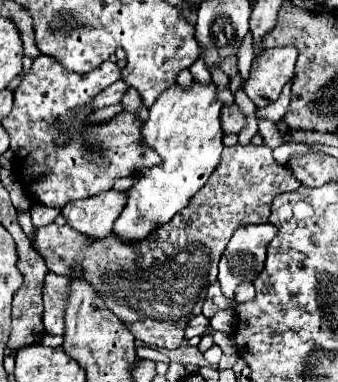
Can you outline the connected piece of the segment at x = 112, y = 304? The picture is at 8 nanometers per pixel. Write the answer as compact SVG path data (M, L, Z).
M237 143L233 147L223 149L221 163L211 173L209 181L195 193L195 197L189 199L189 205L183 211L179 211L171 221L161 225L161 229L155 229L153 237L145 239L145 247L141 247L141 241L137 241L135 245L127 245L127 241L121 241L121 237L115 237L115 233L93 243L89 241L89 237L85 237L85 233L77 233L77 229L69 225L59 227L55 223L37 229L33 247L45 259L49 271L57 275L73 277L73 269L79 267L83 271L83 279L89 281L89 285L95 285L97 295L127 325L135 339L143 341L149 347L177 349L183 341L189 319L201 313L207 287L217 281L217 263L233 231L247 223L267 223L273 197L287 191L295 191L299 185L301 183L287 167L275 163L269 147Z

